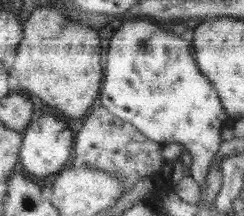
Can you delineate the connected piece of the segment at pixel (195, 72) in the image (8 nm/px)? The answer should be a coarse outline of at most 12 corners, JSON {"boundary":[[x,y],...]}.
{"boundary":[[114,32],[100,104],[183,145],[203,191],[228,116],[192,39]]}

